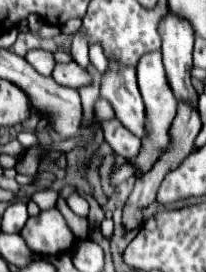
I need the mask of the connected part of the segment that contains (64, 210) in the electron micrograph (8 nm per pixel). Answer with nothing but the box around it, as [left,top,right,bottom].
[56,197,88,240]

